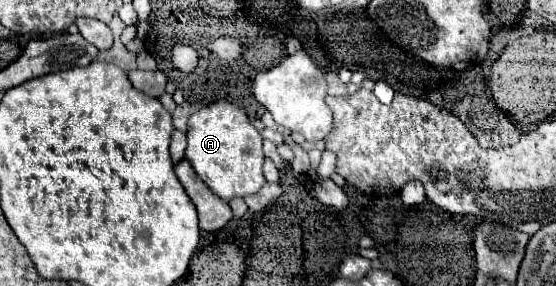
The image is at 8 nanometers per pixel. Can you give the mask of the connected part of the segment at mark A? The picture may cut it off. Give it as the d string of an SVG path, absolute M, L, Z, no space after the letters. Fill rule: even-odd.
M226 100L212 102L190 116L186 158L190 160L196 174L204 180L204 184L226 202L238 196L244 198L256 194L264 184L262 136L250 124L244 110Z

